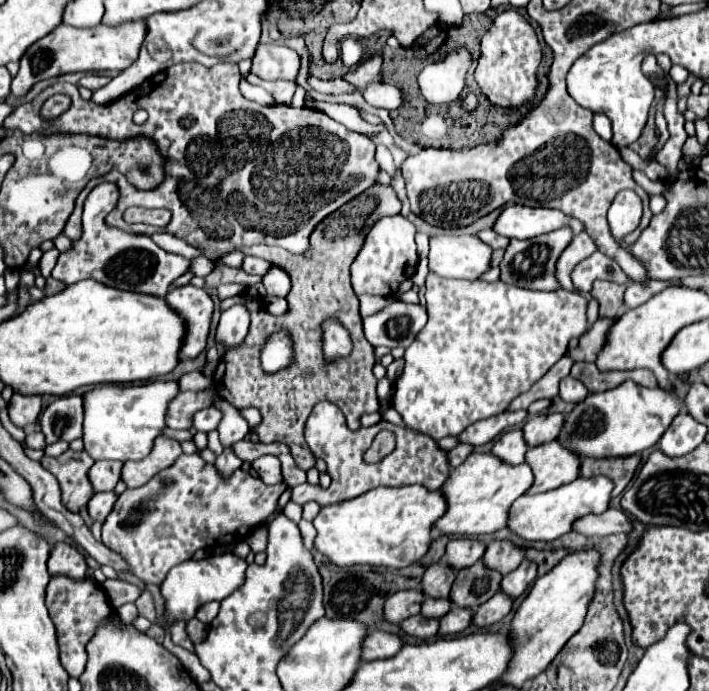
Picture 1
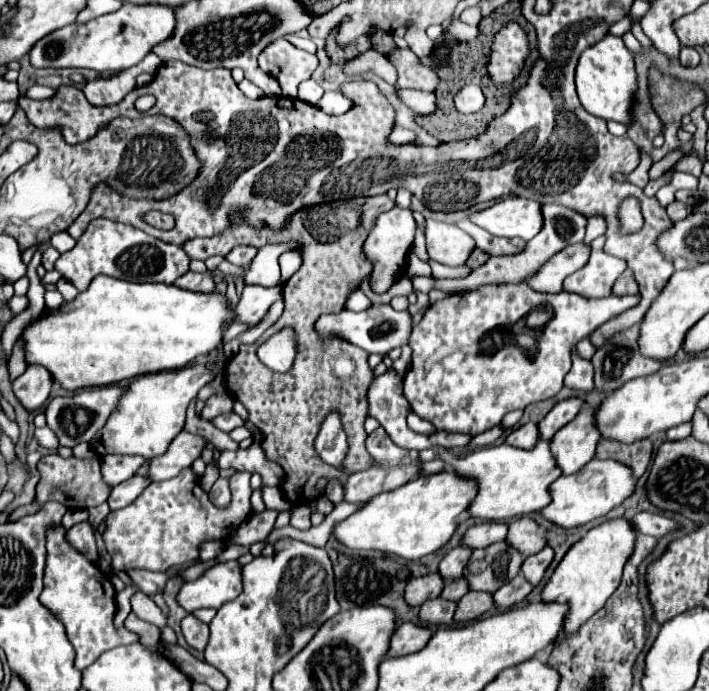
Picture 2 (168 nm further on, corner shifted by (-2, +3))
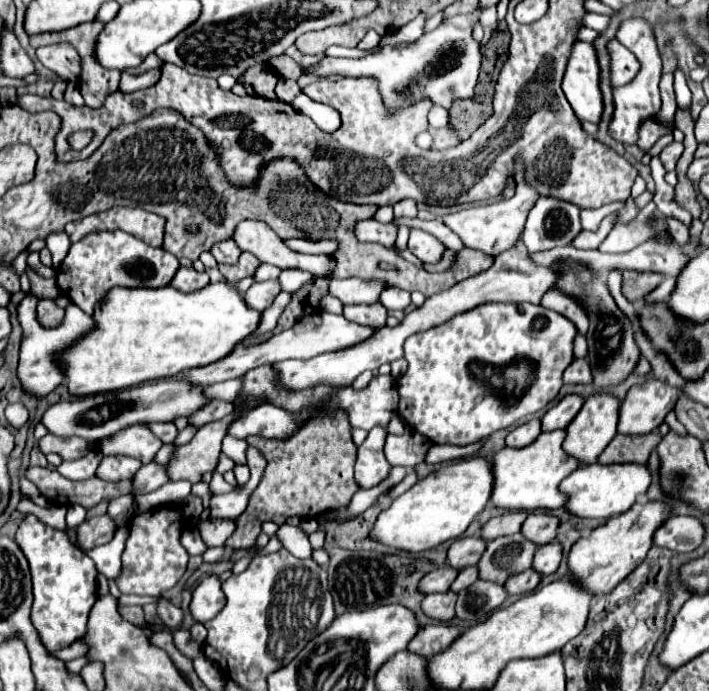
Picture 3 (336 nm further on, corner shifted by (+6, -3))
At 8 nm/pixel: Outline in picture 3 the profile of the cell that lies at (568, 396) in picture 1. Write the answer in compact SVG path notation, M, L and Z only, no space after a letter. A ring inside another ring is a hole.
M573 359L563 373L563 383L591 383L591 365L587 359Z

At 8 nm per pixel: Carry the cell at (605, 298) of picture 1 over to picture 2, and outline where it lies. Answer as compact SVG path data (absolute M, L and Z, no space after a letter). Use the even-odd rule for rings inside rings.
M625 269L623 275L619 275L619 279L615 281L613 293L615 295L635 295L635 293L639 293L637 281L635 281L635 277L633 277L633 273L629 269Z

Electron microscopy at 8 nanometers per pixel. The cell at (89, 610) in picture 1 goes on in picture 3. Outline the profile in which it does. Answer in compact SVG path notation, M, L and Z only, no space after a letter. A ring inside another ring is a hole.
M27 515L15 535L17 545L29 561L33 577L33 609L31 621L39 633L39 639L49 651L69 647L81 639L87 631L87 619L93 603L97 601L97 575L95 563L71 545L63 531L43 525L35 515Z

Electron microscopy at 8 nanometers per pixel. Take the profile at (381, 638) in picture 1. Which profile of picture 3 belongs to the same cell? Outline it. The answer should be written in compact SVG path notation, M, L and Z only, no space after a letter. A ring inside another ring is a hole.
M453 625L421 627L419 633L415 635L415 639L409 643L409 651L417 653L421 657L431 657L431 655L447 649L447 645L451 645L451 641L455 641L455 637L459 637L459 633L461 633L461 629L457 629Z

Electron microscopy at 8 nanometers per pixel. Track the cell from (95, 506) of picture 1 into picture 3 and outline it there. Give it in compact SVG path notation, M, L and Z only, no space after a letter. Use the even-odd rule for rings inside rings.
M149 463L143 465L137 475L133 477L133 485L135 485L135 497L143 495L143 493L151 493L155 489L159 489L161 485L169 483L167 477L167 465L159 465L159 463Z

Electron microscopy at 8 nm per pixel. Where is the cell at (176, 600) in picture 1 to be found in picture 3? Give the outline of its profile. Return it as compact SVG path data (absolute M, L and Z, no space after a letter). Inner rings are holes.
M217 575L205 577L195 589L193 589L193 601L191 601L191 613L199 623L209 621L215 617L225 605L225 595L221 591L221 581Z

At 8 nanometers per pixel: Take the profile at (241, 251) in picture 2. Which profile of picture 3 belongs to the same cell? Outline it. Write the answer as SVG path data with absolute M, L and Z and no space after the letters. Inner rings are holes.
M231 239L215 243L215 245L211 247L211 253L213 253L213 257L217 259L217 263L229 263L229 265L231 265L231 263L237 263L237 259L239 259L239 255L241 255L239 247L235 247L235 243L233 243Z

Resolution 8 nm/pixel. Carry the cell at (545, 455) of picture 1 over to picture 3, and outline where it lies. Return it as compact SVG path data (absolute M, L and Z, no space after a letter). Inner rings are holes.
M597 391L597 393L589 395L583 409L579 411L579 415L567 427L567 437L565 437L563 449L569 455L577 457L581 463L595 463L599 453L603 453L603 449L609 445L609 441L617 433L615 427L617 427L617 421L619 421L619 405L621 405L621 399L615 397L613 393Z

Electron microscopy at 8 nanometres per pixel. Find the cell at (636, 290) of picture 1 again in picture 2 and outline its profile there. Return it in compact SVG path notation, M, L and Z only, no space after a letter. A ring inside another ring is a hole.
M481 285L471 291L453 293L435 301L423 315L423 319L415 325L409 347L413 349L411 369L403 379L403 393L411 405L411 411L421 419L431 421L439 431L447 433L469 433L477 435L495 425L513 409L525 409L531 403L555 397L563 387L563 377L571 369L571 351L581 339L589 337L597 327L601 327L611 317L623 313L625 309L639 303L639 295L623 295L623 297L607 297L607 299L583 299L583 295L575 295L569 291L561 291L555 295L545 295L535 291L529 285ZM547 305L553 315L551 321L543 327L541 337L537 341L537 353L529 359L527 353L517 345L505 345L499 339L503 329L509 329L521 317L531 313L537 307ZM497 331L497 333L495 333ZM435 351L449 351L441 359Z

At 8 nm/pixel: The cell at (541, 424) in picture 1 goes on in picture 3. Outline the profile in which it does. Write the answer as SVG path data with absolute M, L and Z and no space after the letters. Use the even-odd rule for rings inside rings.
M571 393L571 395L565 395L555 407L551 407L541 423L543 423L543 431L553 431L553 429L565 429L573 419L575 415L579 413L579 409L583 407L585 403L585 397L583 395L577 395L577 393Z

